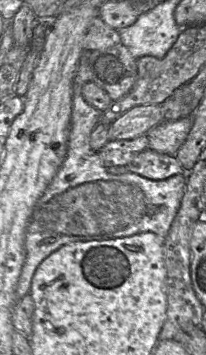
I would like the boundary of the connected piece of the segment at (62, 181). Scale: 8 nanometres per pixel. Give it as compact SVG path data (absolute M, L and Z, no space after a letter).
M83 51L74 78L72 114L68 149L57 174L37 201L25 237L26 258L16 289L20 300L30 293L37 267L60 247L77 241L108 240L152 232L162 239L168 235L186 190L187 173L165 180L150 180L127 172L111 174L102 164L98 152L90 146L90 135L100 122L101 110L90 105L82 96L83 85L91 81L89 53Z

